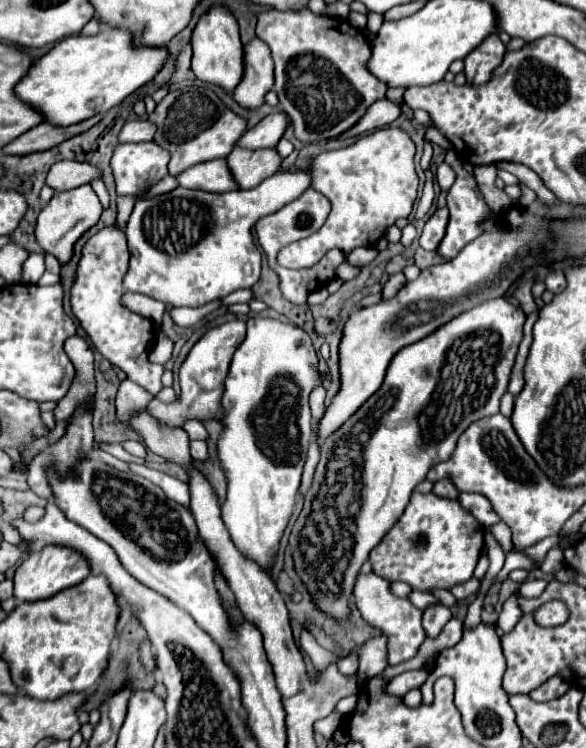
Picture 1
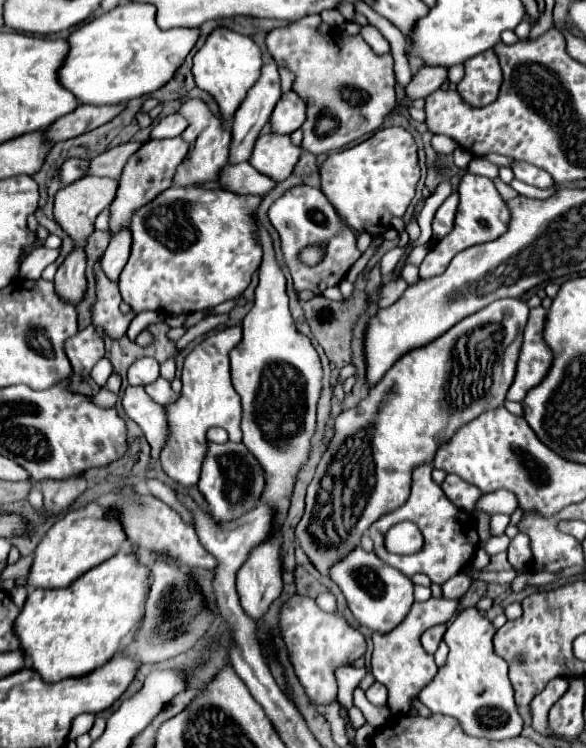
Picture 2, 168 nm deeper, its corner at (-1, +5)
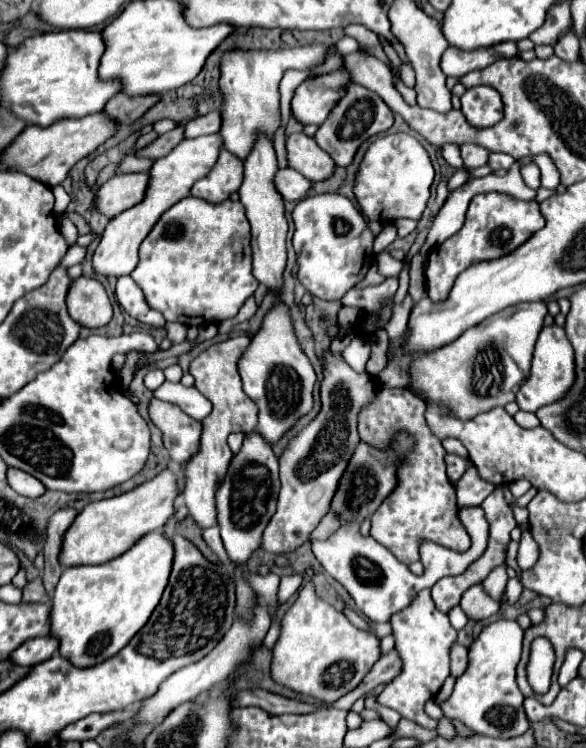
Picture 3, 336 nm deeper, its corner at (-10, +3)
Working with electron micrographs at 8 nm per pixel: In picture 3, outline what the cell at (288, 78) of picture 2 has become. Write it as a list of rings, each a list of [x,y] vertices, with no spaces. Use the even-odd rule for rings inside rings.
[[[334,47],[329,49],[329,53],[326,62],[317,66],[310,74],[309,77],[315,77],[322,74],[330,73],[334,70],[340,69],[344,65],[344,60],[336,53],[334,53]]]

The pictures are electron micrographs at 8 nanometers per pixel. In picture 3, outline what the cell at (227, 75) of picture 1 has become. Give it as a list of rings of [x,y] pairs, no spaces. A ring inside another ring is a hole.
[[[308,44],[298,48],[286,48],[286,50],[244,50],[244,48],[226,50],[220,58],[222,128],[218,132],[224,140],[224,148],[236,154],[240,160],[244,160],[244,156],[248,156],[256,140],[258,130],[266,132],[272,138],[274,130],[280,126],[278,84],[282,80],[284,70],[314,68],[324,60],[324,54],[326,54],[326,46],[322,44]]]

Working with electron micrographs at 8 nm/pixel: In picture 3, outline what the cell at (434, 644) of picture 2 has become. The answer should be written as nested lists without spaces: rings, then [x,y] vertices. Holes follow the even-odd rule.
[[[454,642],[450,646],[450,670],[452,670],[452,676],[460,676],[466,668],[466,646]]]

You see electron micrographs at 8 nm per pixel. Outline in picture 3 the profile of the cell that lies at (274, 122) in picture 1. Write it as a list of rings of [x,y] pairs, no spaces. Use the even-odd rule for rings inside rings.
[[[346,70],[304,80],[294,92],[292,116],[304,126],[308,124],[320,126],[326,120],[328,112],[332,110],[332,104],[340,100],[340,94],[344,94],[344,88],[348,84],[350,76]]]

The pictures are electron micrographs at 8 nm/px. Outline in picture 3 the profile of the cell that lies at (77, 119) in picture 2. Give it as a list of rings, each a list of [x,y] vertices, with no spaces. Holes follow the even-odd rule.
[[[122,92],[116,94],[114,98],[108,100],[108,104],[104,106],[104,114],[112,116],[112,120],[116,120],[116,124],[120,126],[128,126],[132,122],[136,122],[154,102],[158,100],[158,96],[142,96],[142,98],[130,98],[124,96]]]

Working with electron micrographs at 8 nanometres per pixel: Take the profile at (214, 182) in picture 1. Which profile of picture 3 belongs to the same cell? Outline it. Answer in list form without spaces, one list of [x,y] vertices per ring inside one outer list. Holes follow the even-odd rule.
[[[286,168],[286,170],[278,170],[274,174],[274,186],[284,200],[300,200],[308,192],[312,182],[300,174],[296,174],[294,170]]]

